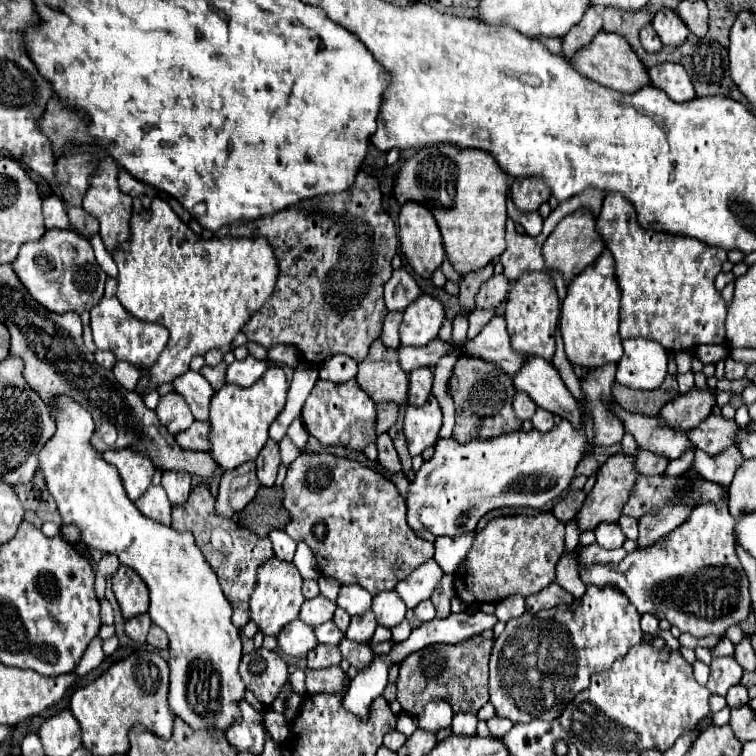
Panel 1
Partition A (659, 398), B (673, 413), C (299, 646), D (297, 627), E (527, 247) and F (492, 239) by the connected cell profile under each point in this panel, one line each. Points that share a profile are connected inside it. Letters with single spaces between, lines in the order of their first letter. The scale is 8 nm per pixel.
A
B
C D
E
F

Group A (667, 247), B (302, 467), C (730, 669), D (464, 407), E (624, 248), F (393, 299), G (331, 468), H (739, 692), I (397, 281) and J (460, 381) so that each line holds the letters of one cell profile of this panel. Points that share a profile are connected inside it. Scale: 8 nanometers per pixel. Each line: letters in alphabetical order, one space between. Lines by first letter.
A E
B G
C
D J
F I
H

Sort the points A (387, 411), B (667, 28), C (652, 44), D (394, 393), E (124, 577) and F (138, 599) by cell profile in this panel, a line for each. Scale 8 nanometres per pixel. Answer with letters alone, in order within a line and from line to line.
A
B
C
D
E F

